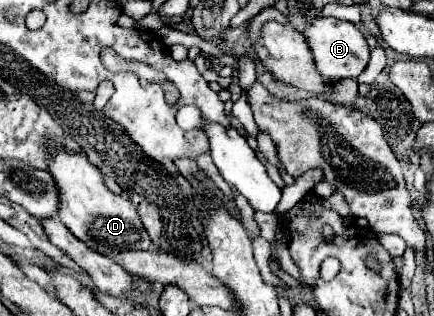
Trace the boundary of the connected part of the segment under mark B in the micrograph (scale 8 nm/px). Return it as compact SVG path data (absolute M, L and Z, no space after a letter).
M315 18L309 22L309 28L305 30L307 44L313 52L315 64L319 72L329 80L345 80L345 78L357 78L367 62L369 62L369 46L359 28L347 20L337 18Z

